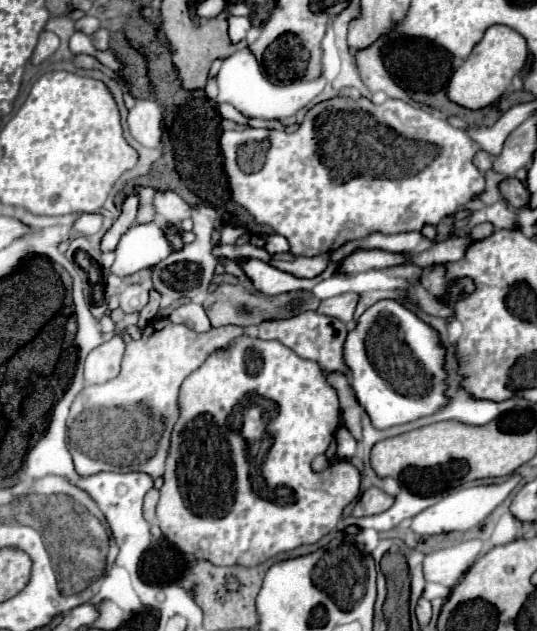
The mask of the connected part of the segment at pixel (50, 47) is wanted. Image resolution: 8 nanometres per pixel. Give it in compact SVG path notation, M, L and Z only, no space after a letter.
M44 31L44 33L40 35L40 39L38 39L38 45L36 45L30 61L32 61L34 65L40 65L42 61L46 61L46 59L58 49L58 45L60 45L58 35L52 33L52 31Z

